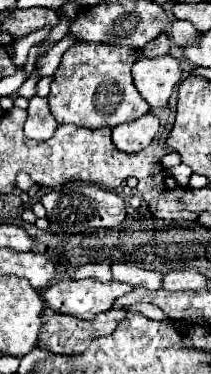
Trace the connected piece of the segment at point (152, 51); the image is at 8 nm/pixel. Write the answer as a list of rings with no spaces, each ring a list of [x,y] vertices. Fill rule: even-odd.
[[[165,33],[159,39],[153,39],[151,43],[147,43],[147,47],[143,47],[145,57],[155,57],[163,53],[169,53],[169,37]]]

